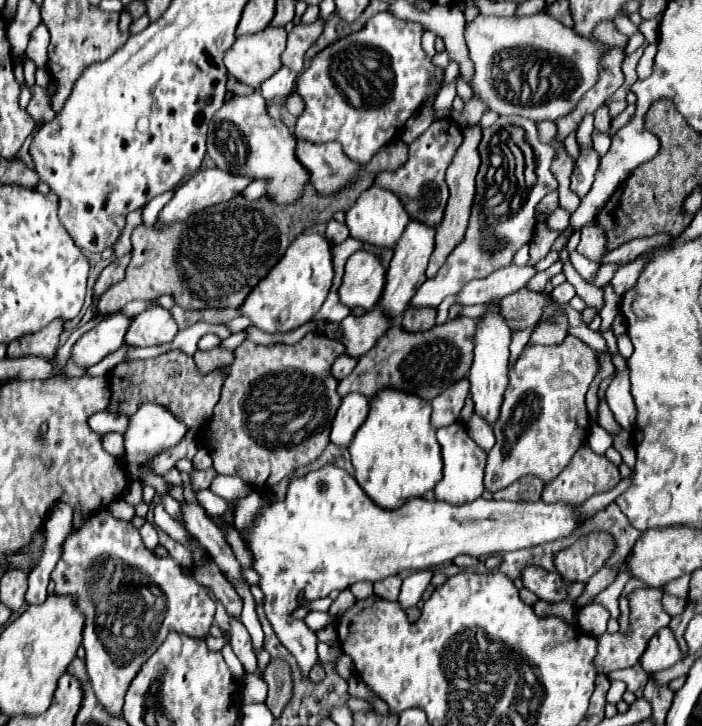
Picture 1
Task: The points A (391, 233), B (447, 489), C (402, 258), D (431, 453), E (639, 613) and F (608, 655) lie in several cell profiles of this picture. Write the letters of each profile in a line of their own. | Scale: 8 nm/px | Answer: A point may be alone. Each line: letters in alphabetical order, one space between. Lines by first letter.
A
B
C
D
E F

